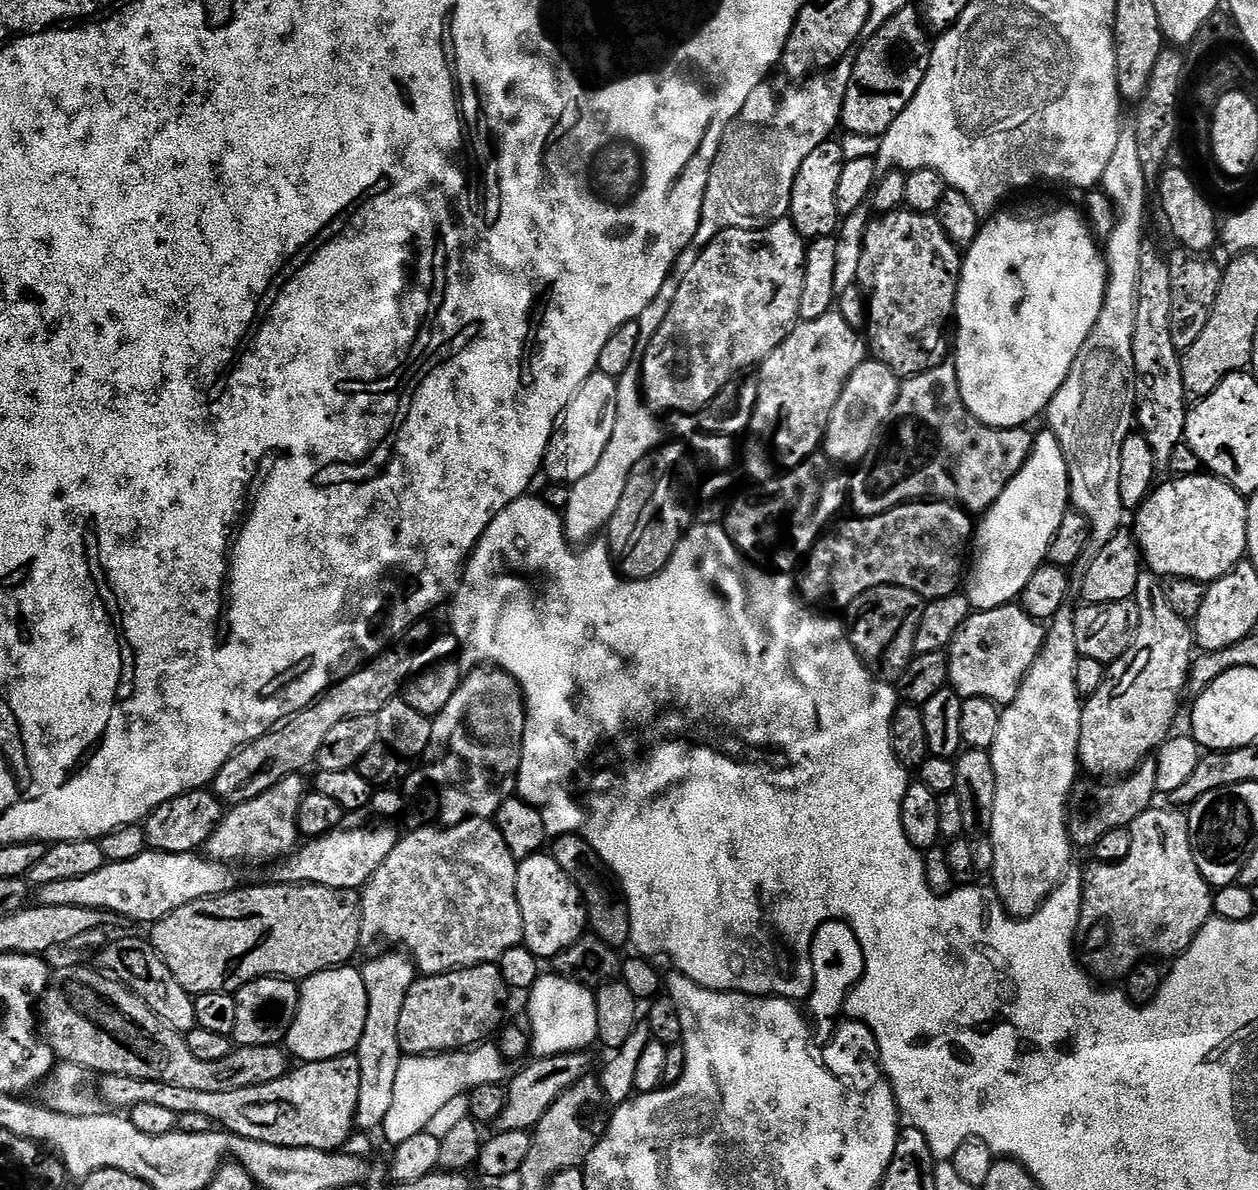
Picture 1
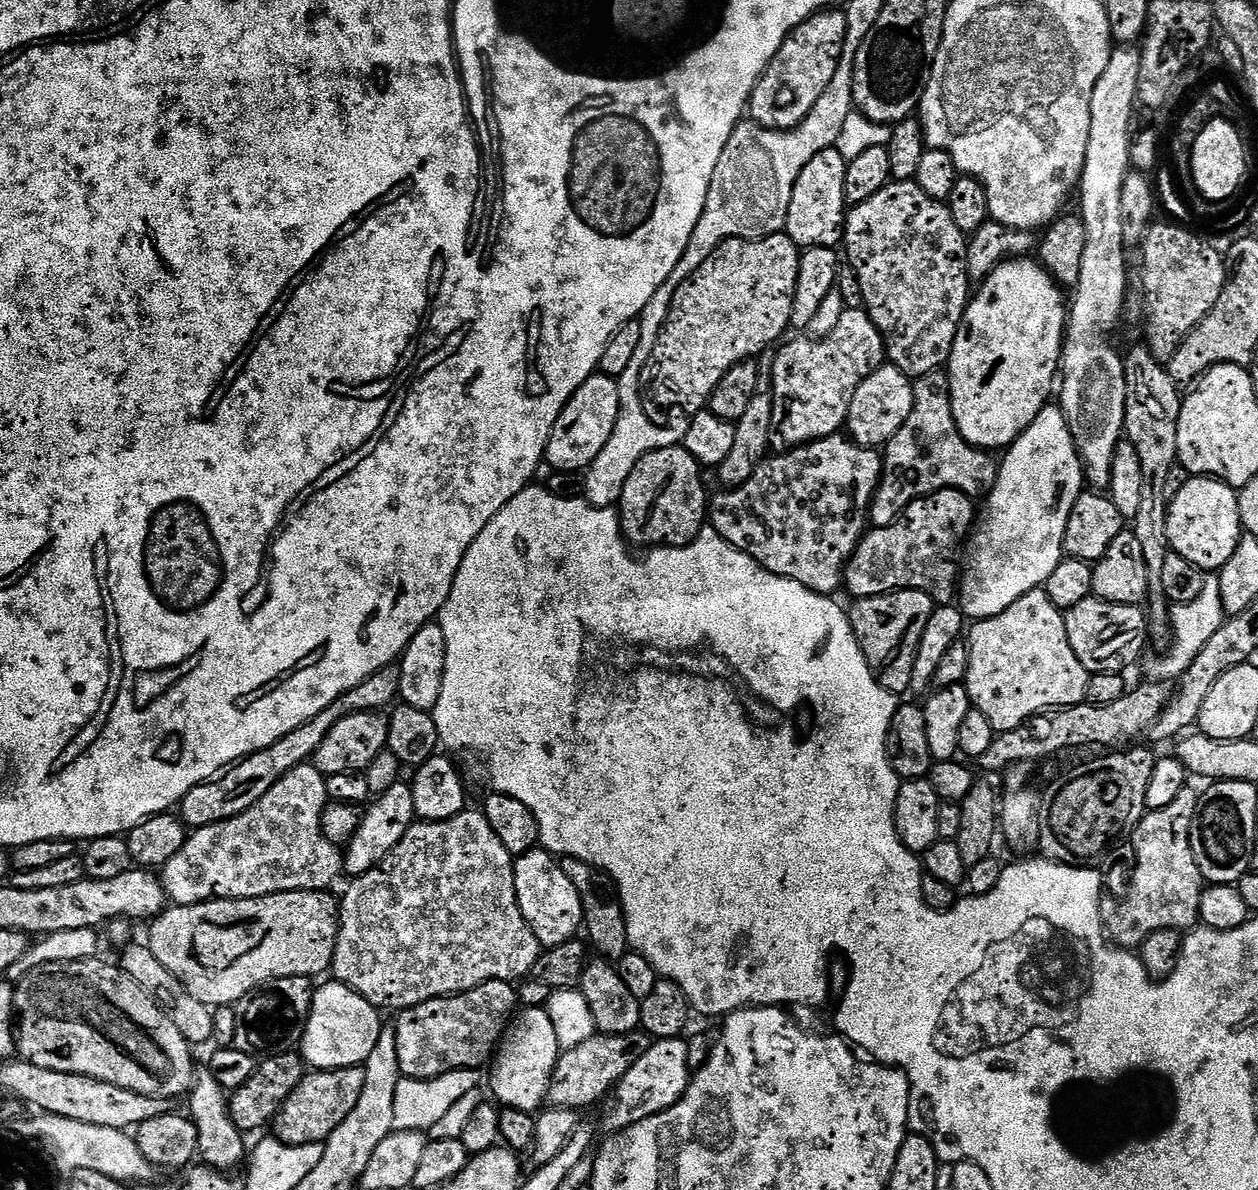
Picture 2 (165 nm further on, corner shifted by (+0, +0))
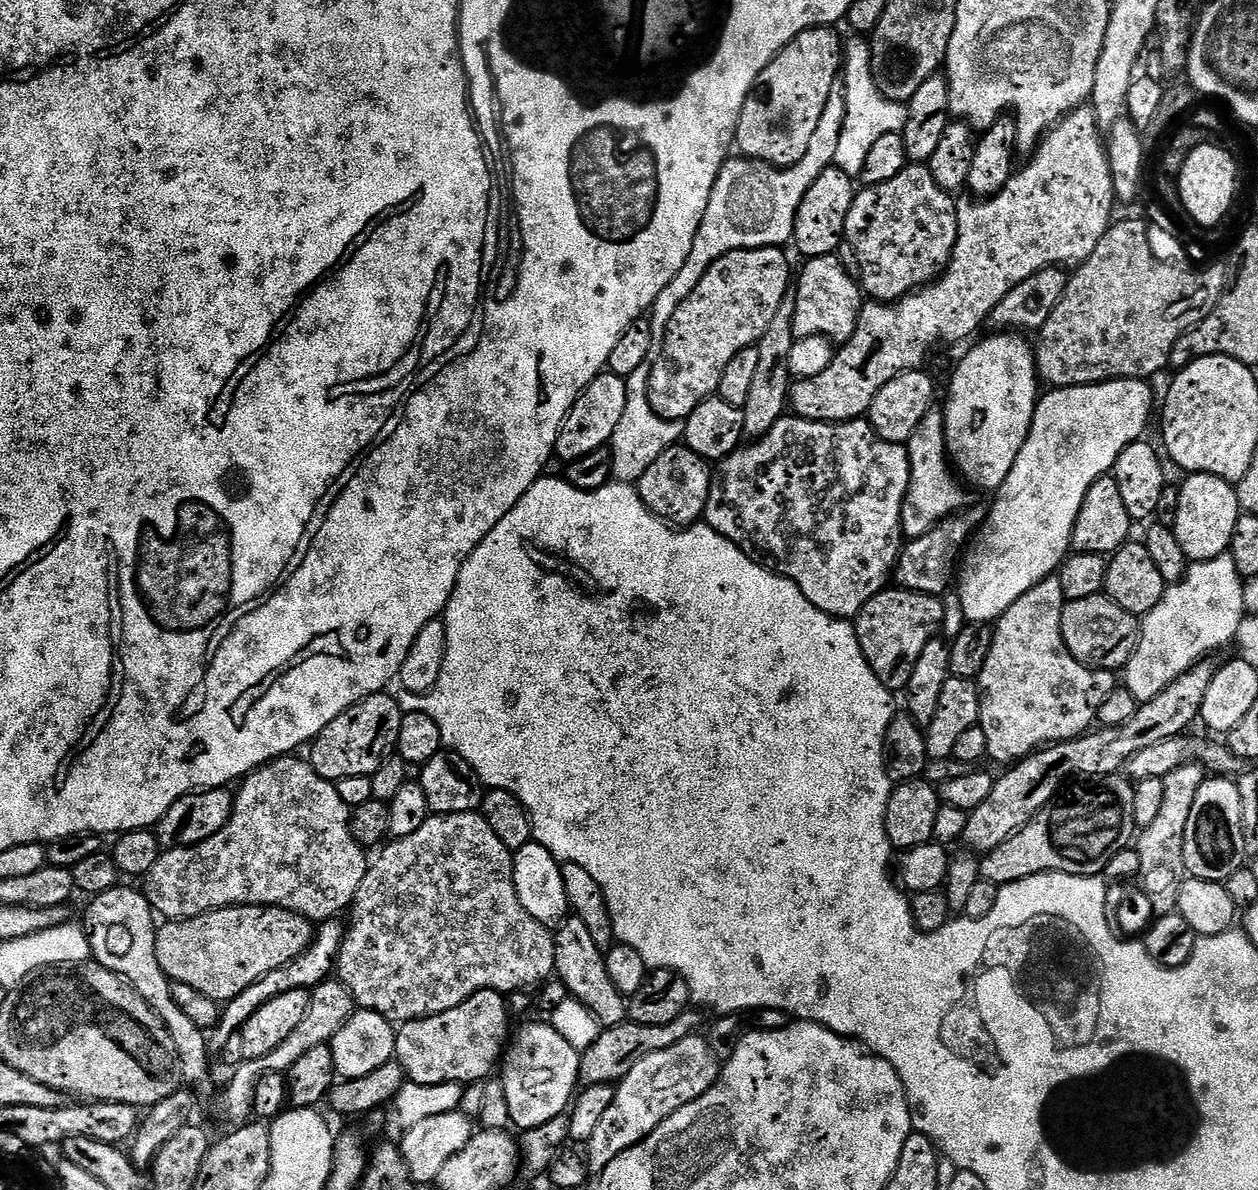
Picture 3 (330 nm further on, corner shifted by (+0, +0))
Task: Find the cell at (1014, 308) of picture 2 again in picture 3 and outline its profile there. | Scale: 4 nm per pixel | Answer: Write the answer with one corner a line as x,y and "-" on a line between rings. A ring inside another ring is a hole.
1020,334
992,335
996,336
986,337
981,344
974,345
961,358
960,365
952,372
952,385
948,388
948,405
943,405
942,408
951,463
969,485
973,484
973,489
995,490
1003,486
1010,470
1014,470
1014,462
1026,442
1038,403
1038,373
1033,345
1027,344
1023,340
1025,337

